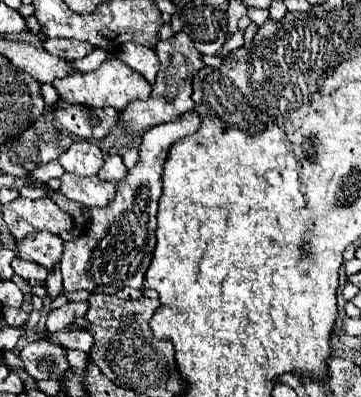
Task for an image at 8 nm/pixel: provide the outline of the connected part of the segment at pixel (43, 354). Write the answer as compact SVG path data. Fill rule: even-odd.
M39 338L27 344L19 356L25 362L29 376L33 376L35 380L43 378L59 380L69 370L67 348L63 348L61 344L53 344L47 338Z

